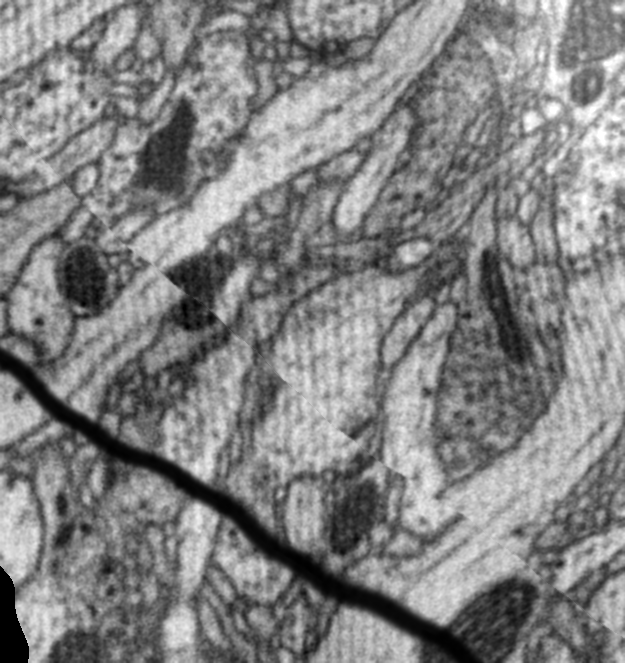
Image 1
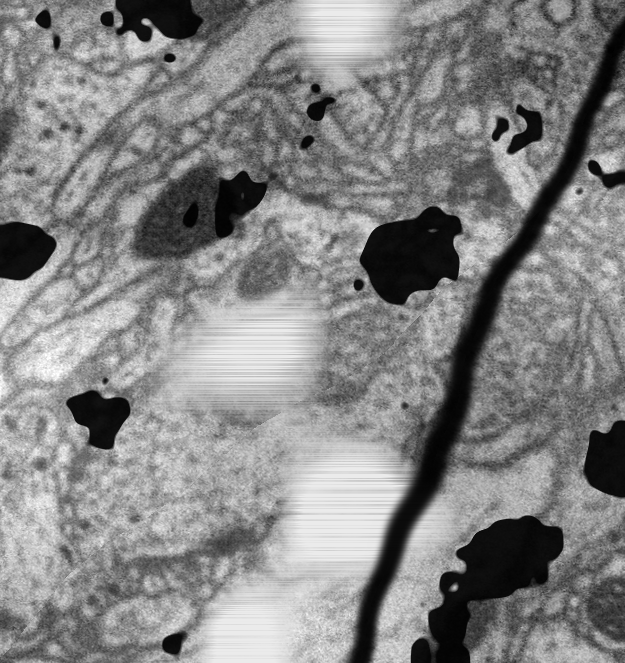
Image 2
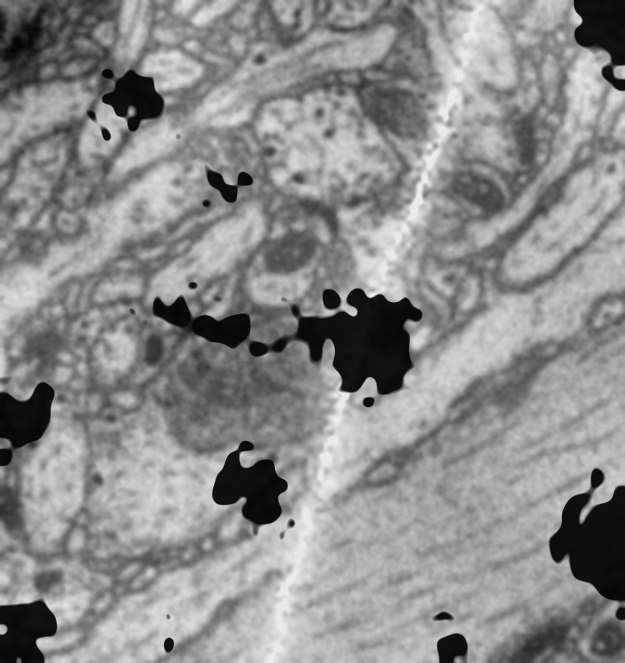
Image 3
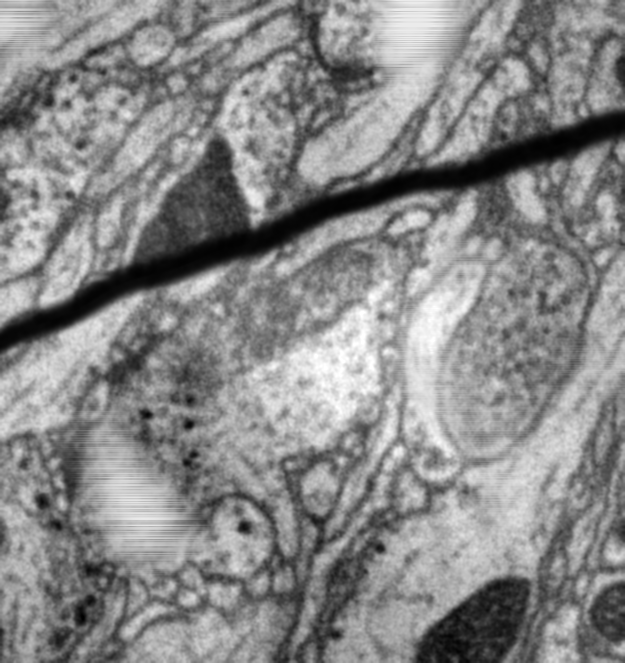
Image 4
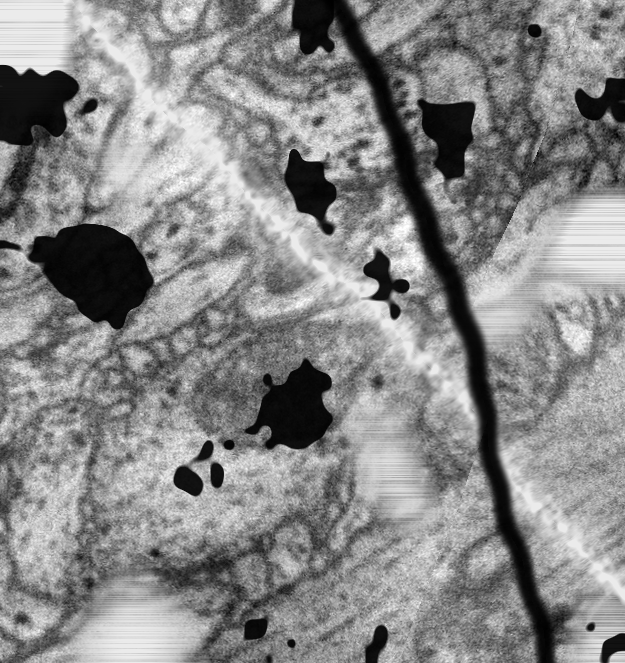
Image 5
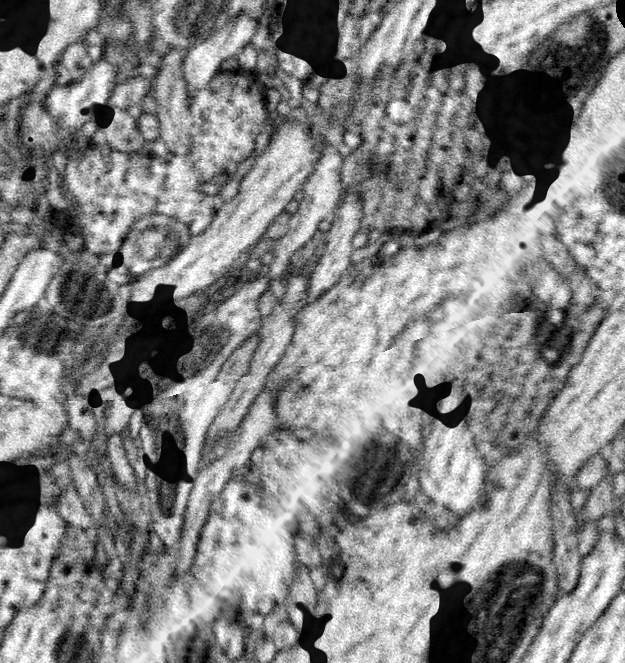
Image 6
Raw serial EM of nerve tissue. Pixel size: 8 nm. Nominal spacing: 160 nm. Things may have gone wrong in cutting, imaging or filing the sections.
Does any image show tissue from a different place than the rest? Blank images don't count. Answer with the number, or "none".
none

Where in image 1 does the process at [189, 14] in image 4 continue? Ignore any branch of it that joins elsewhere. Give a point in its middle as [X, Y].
[175, 22]

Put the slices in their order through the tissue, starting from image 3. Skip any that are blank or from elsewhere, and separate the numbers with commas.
3, 5, 2, 4, 1, 6

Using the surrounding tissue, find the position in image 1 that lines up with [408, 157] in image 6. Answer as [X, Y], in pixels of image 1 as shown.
[422, 143]

